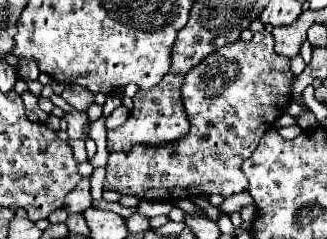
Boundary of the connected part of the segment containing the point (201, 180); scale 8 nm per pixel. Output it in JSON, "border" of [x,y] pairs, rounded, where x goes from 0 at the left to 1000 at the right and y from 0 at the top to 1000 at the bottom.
{"border":[[[826,130],[777,138],[771,172],[722,172],[630,238],[557,356],[563,448],[575,498],[587,498],[587,556],[550,590],[550,607],[502,607],[502,623],[440,623],[416,607],[404,640],[336,640],[324,682],[324,766],[318,791],[355,799],[367,816],[410,816],[453,841],[508,841],[538,858],[550,833],[593,833],[612,816],[667,808],[703,824],[734,799],[758,799],[758,749],[740,724],[740,674],[752,674],[795,573],[832,531],[832,515],[869,481],[893,431],[893,331],[887,247],[838,213],[838,163]]]}

